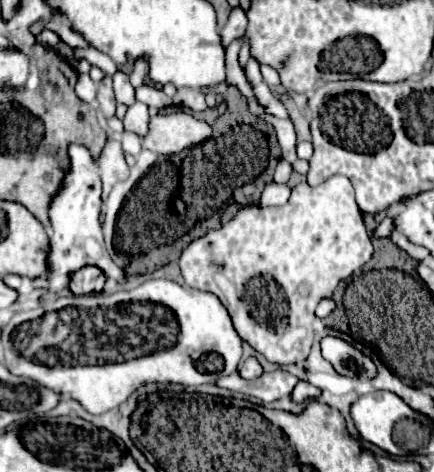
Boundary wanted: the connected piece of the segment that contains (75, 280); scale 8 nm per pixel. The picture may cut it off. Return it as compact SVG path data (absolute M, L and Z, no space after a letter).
M82 267L80 271L74 271L70 277L70 291L74 295L86 295L86 293L98 293L102 291L106 283L104 273L98 267Z

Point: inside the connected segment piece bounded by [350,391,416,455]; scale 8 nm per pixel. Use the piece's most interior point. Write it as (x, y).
(375, 414)

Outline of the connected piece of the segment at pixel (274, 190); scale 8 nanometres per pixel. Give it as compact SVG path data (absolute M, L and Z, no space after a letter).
M270 183L266 185L266 189L262 191L262 199L260 205L268 207L268 205L284 205L290 197L290 187L288 185L280 185L280 183Z

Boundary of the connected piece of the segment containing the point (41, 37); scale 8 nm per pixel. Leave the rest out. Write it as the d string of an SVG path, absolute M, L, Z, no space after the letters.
M44 29L39 35L36 36L36 41L44 47L54 48L60 42L60 37L57 33Z

